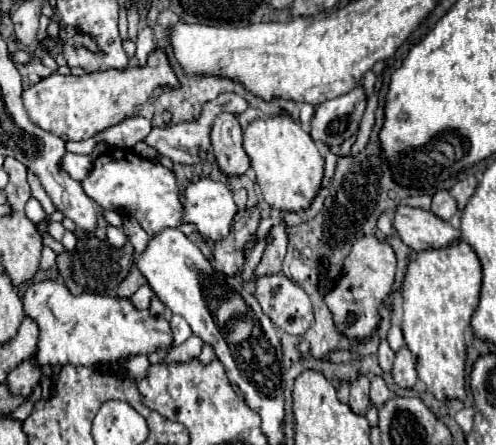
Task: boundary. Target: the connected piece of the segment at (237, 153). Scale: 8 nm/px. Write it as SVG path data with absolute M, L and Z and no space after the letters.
M219 113L215 117L211 143L217 165L225 175L243 175L249 169L249 157L243 149L243 129L233 113Z

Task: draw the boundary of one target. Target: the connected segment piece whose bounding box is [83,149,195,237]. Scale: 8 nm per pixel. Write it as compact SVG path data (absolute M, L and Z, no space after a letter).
M109 149L99 155L93 163L93 171L83 181L83 189L101 209L121 209L133 215L151 237L165 227L179 227L185 235L195 231L193 225L185 225L181 221L183 209L173 171L165 169L161 163L135 155L131 149Z

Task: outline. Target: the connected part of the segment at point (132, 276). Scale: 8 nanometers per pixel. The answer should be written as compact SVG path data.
M133 269L133 271L129 273L129 277L119 285L115 297L131 297L131 295L133 295L133 293L143 285L143 283L145 283L145 281L143 281L141 273L139 273L137 269Z

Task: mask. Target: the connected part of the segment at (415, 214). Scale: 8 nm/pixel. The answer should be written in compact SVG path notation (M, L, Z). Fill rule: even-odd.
M399 205L399 209L395 209L393 227L401 241L413 251L447 247L459 239L459 231L453 229L447 221L435 217L431 211L409 205Z

